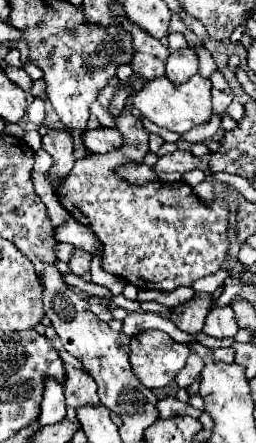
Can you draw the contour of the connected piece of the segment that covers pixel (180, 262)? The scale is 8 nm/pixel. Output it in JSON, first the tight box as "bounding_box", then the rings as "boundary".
{"bounding_box":[58,111,228,291],"boundary":[[[124,111],[122,117],[116,119],[116,129],[124,135],[124,145],[106,155],[90,155],[74,163],[72,173],[58,187],[58,199],[70,211],[70,215],[90,227],[94,235],[104,245],[104,261],[102,269],[118,275],[120,279],[136,285],[138,289],[156,289],[156,291],[174,291],[176,287],[190,287],[196,279],[216,273],[228,251],[228,207],[226,203],[210,203],[206,207],[186,183],[148,183],[148,185],[132,185],[116,175],[116,167],[124,161],[142,161],[148,153],[148,131],[142,127],[142,121],[132,113]]]}

